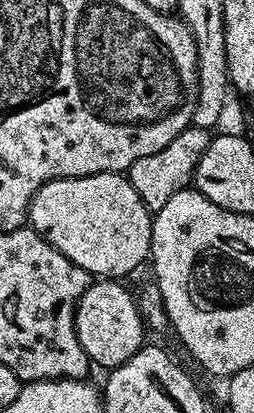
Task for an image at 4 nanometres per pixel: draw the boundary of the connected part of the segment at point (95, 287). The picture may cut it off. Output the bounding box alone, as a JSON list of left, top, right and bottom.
[74,279,147,369]

